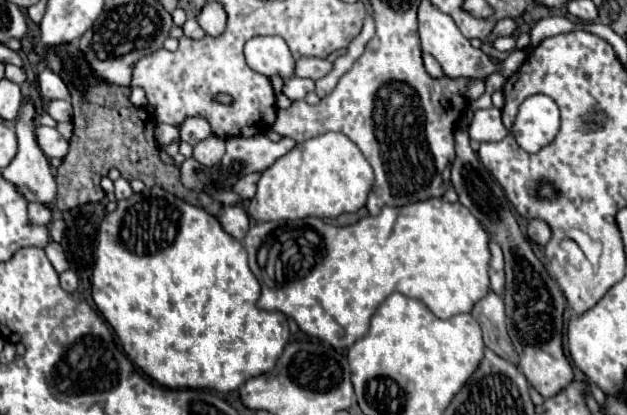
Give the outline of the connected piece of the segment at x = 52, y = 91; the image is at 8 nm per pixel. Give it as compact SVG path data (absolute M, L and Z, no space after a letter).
M45 69L39 75L39 91L41 91L41 97L47 101L69 99L69 91L67 91L63 79L59 75L55 75L51 69Z

